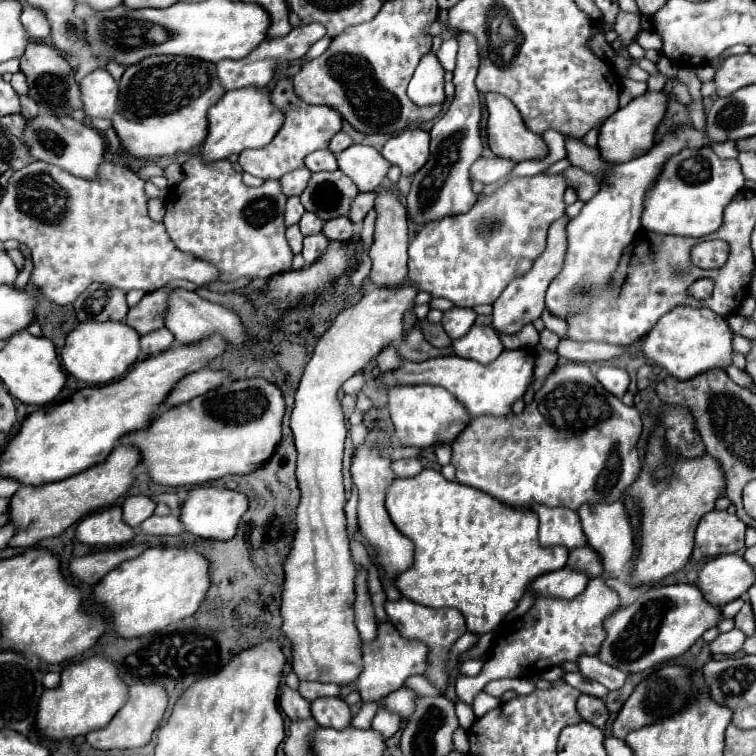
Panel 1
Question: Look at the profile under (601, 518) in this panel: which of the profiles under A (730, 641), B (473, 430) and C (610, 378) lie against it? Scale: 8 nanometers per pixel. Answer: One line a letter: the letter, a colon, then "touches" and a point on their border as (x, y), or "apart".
A: apart
B: touches (599, 502)
C: apart

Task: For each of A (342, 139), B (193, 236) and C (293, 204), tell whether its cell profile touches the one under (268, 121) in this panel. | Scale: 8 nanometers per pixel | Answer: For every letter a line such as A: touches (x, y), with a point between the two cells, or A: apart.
A: apart
B: touches (211, 161)
C: apart

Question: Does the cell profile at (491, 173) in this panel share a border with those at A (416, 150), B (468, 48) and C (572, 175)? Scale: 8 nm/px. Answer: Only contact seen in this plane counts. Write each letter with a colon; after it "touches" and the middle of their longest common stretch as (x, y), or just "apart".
A: apart
B: touches (470, 168)
C: apart

